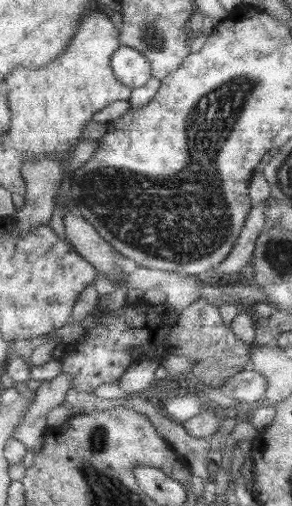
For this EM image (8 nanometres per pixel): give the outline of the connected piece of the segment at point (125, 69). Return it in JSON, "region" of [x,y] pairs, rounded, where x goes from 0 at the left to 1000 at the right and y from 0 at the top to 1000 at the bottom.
{"region":[[[411,89],[377,111],[377,132],[404,160],[445,176],[486,172],[521,148],[514,123],[479,101]]]}

